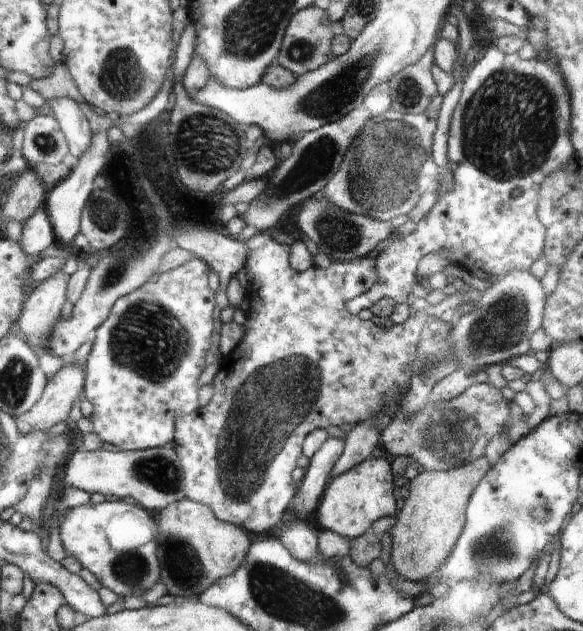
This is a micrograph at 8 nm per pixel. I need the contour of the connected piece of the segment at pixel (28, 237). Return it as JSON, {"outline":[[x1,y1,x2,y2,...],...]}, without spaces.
{"outline":[[43,206,23,223,23,234,19,244,23,244,27,256,40,258,43,248,47,248,53,240,54,226,50,220,50,214]]}

